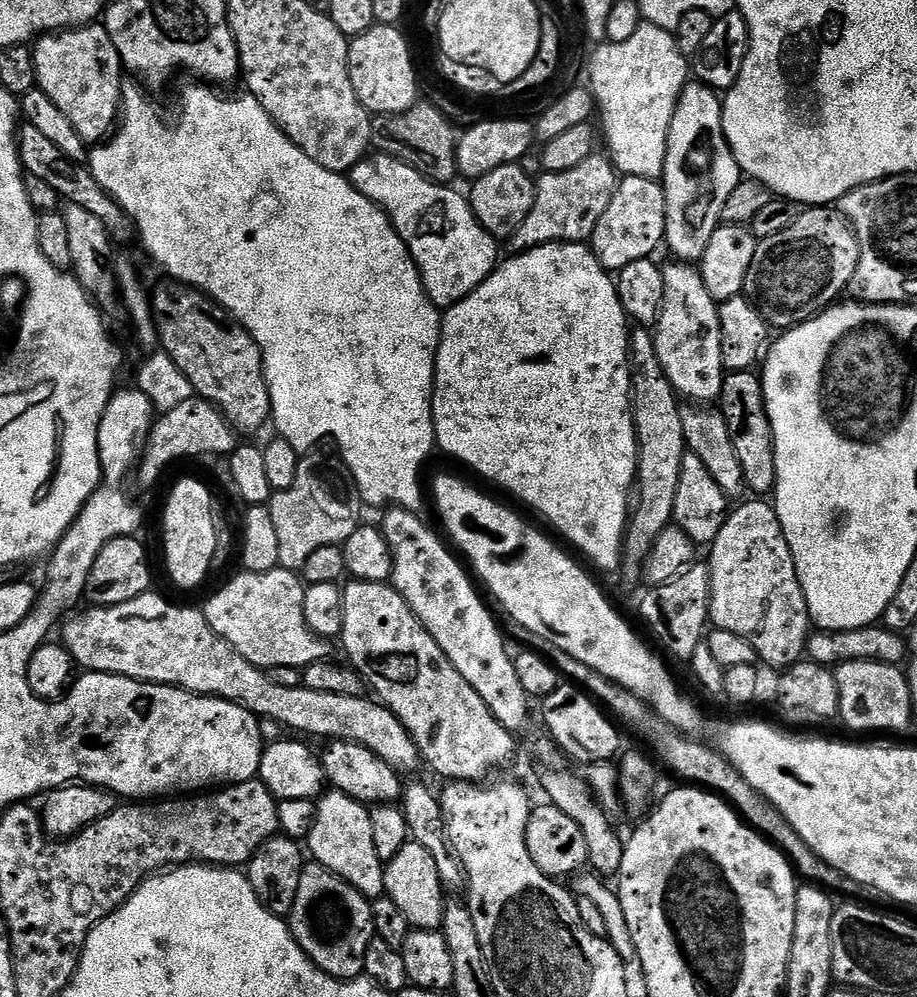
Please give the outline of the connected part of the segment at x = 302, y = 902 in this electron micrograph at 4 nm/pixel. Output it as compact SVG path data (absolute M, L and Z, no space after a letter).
M315 862L305 863L302 878L298 881L298 895L294 898L294 906L287 917L288 929L298 946L327 976L335 980L354 980L363 973L366 946L370 946L374 930L374 914L372 900L363 896L350 882L346 882L338 874L326 870L326 866Z

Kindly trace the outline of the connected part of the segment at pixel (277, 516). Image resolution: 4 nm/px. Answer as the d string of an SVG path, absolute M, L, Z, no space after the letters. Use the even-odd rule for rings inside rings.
M316 450L311 454L301 455L298 474L294 478L293 484L286 490L275 493L267 505L274 518L274 534L278 534L280 567L291 572L304 569L306 558L310 558L310 554L314 554L314 550L322 550L322 546L343 545L344 540L350 538L350 534L354 534L354 530L362 520L360 493L352 483L352 477L348 475L348 467L344 465L344 461L340 459L339 455L327 456L326 453L320 451Z

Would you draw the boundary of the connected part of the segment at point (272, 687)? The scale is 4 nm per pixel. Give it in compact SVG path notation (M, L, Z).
M149 590L130 602L122 602L109 608L92 606L87 609L89 612L84 612L81 616L73 615L63 625L65 628L62 643L77 665L89 672L125 676L147 684L169 684L175 688L185 688L187 692L195 692L197 696L216 696L220 700L229 700L230 703L242 706L257 718L272 720L284 730L293 728L296 731L293 733L303 734L305 737L325 736L325 741L328 742L349 740L352 744L361 744L374 754L378 754L378 758L382 758L401 774L407 774L416 767L421 767L420 752L411 734L383 704L375 699L368 700L369 698L364 696L342 698L342 694L322 694L319 690L310 690L303 686L299 688L276 686L265 669L256 668L250 662L246 662L246 658L242 658L238 650L234 650L221 636L214 634L210 622L199 607L179 608L178 605L171 604L166 597L155 596L154 593L155 591Z

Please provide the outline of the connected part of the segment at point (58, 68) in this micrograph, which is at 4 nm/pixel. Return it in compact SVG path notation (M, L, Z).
M93 22L82 28L47 33L31 45L31 50L36 88L44 92L46 98L50 98L50 102L54 102L54 106L58 106L58 110L62 110L62 114L66 114L70 126L74 126L78 138L82 138L85 146L99 145L117 127L118 117L122 112L120 55L118 50L114 50L114 42L110 42L110 34L106 34L103 23Z

